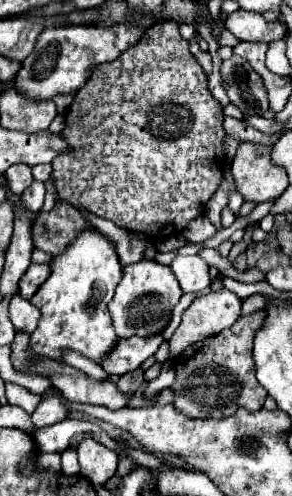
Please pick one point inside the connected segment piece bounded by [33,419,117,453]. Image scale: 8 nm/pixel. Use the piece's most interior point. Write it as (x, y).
(55, 438)

